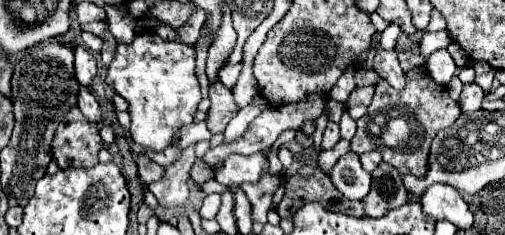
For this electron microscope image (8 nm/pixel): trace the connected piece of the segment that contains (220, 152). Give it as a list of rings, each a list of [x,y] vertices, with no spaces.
[[[315,93],[315,95],[309,95],[305,101],[299,101],[299,103],[295,103],[295,105],[289,103],[289,105],[283,105],[283,107],[271,107],[271,109],[265,109],[265,111],[261,111],[261,115],[249,125],[245,137],[239,137],[239,139],[237,139],[235,143],[231,143],[231,145],[221,143],[219,147],[209,149],[209,151],[203,155],[203,161],[205,161],[207,165],[213,167],[213,165],[225,161],[231,153],[253,155],[253,153],[259,153],[259,151],[263,151],[263,149],[269,149],[269,147],[273,147],[273,143],[279,139],[281,133],[285,133],[285,131],[289,131],[289,129],[299,131],[299,129],[305,125],[305,121],[315,121],[317,117],[321,117],[323,111],[325,111],[325,107],[327,107],[327,103],[329,103],[329,97],[327,97],[327,95],[319,95],[319,93]]]

